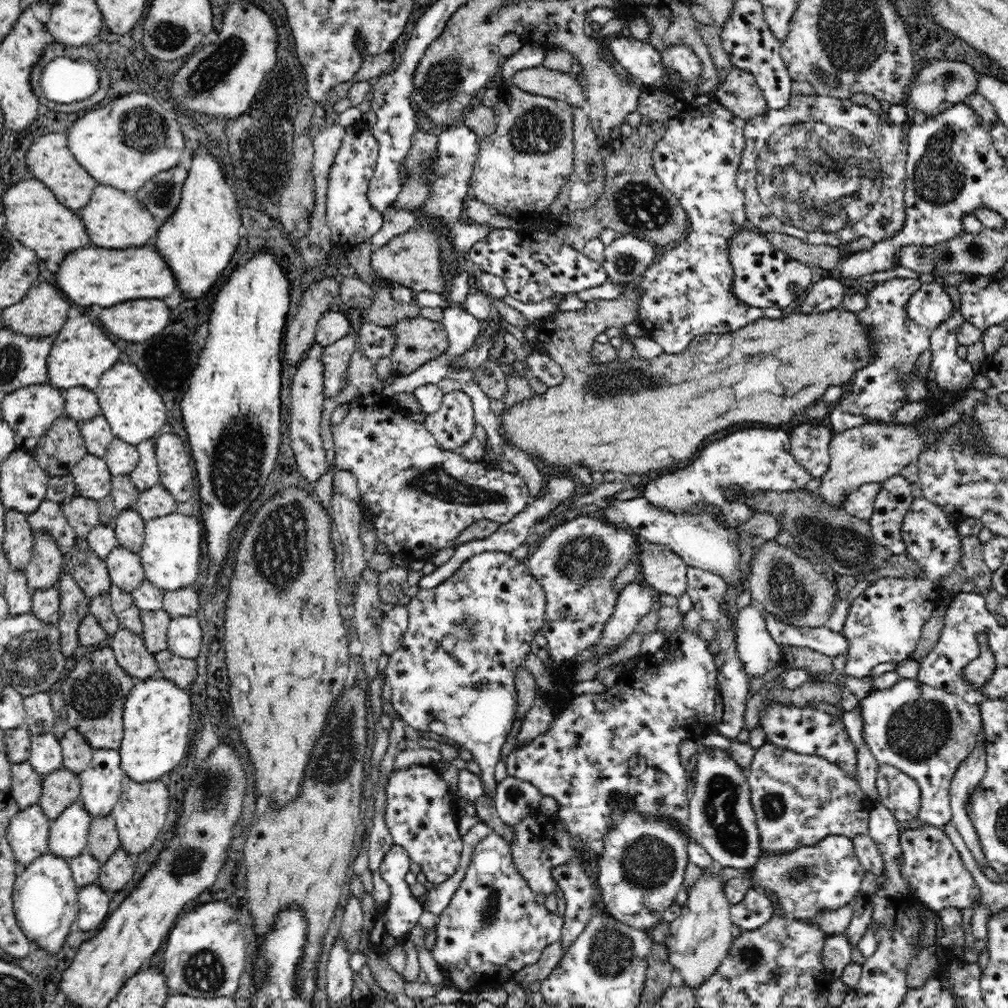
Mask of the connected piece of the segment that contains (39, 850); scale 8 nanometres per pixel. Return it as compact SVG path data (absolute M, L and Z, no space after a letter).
M39 803L18 811L10 819L6 838L18 863L32 864L48 853L50 821Z

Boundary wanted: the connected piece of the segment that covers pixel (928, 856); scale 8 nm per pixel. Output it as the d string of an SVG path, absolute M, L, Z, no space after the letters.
M932 825L922 829L908 828L901 833L899 841L904 861L901 877L934 914L946 906L963 909L973 907L974 903L983 903L978 885L943 829Z

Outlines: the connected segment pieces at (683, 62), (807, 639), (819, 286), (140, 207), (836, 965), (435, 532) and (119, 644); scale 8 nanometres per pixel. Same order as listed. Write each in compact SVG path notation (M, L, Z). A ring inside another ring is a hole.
M675 45L665 49L660 56L664 65L664 78L658 86L653 84L640 85L640 98L638 98L638 112L648 122L654 120L665 124L665 135L656 142L652 150L652 162L656 175L668 190L678 197L684 207L689 220L688 235L676 247L667 251L658 262L652 264L646 273L632 284L618 284L611 281L580 291L569 296L577 297L584 303L598 300L615 300L620 298L624 291L636 289L641 298L639 301L638 324L644 329L644 336L648 336L663 348L666 354L680 354L686 346L704 334L726 334L762 318L782 319L784 312L774 308L762 309L750 307L736 299L732 294L732 280L734 271L728 259L728 248L732 236L744 226L749 226L745 213L745 196L737 187L736 175L741 161L741 154L745 147L744 127L746 121L722 106L711 92L700 92L695 85L701 73L701 62L694 51L686 45ZM670 71L678 73L680 86L674 88L669 84L667 74Z
M764 612L765 623L772 638L780 645L806 647L829 657L846 655L848 643L843 633L834 632L828 627L796 627L788 625L778 617Z
M823 278L807 292L806 298L797 303L794 312L798 314L821 314L830 310L842 309L845 298L844 286L836 278Z
M98 185L88 201L88 204L78 210L77 214L86 224L86 230L90 232L91 242L94 247L102 248L138 248L144 244L150 244L158 235L162 223L146 207L136 199L135 192L126 192L108 185Z
M846 933L830 935L826 938L822 948L822 963L826 976L832 979L841 978L844 968L851 963L850 958L854 949Z
M362 395L358 396L358 398L354 398L354 400L348 403L350 408L348 408L344 420L342 420L340 424L333 426L333 442L335 448L335 466L337 466L337 470L348 470L356 476L359 488L358 494L363 504L361 511L366 513L368 521L370 520L374 523L374 530L376 530L378 540L386 544L394 557L401 557L405 560L432 557L437 550L453 548L458 534L460 534L462 530L473 526L476 522L488 519L498 522L500 525L507 524L508 521L513 520L519 514L518 512L522 512L522 510L526 508L530 494L524 477L519 474L504 472L499 468L496 469L492 468L492 466L487 466L487 463L483 460L478 462L469 461L456 451L441 449L440 445L438 445L438 441L434 439L434 435L424 426L424 422L418 423L417 421L411 421L408 419L408 411L398 408L396 404L390 403L389 400L390 398L385 395L383 395L382 398L380 398L380 396Z
M122 626L107 641L112 647L118 665L134 680L146 680L158 670L158 661L144 646L144 637Z

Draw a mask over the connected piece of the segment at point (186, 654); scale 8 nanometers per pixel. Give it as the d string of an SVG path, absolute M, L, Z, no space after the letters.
M197 614L171 618L167 628L167 643L172 653L182 658L198 658L202 640L202 627Z

